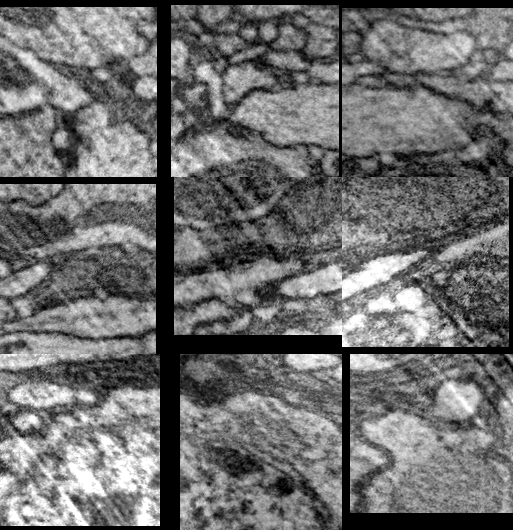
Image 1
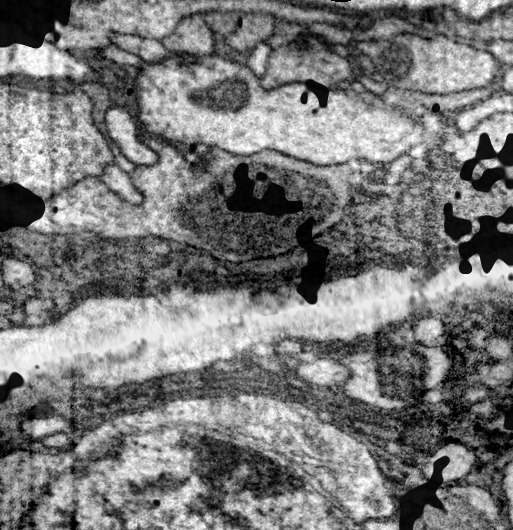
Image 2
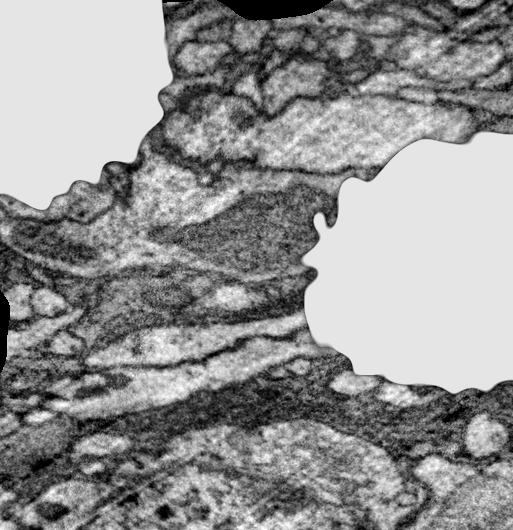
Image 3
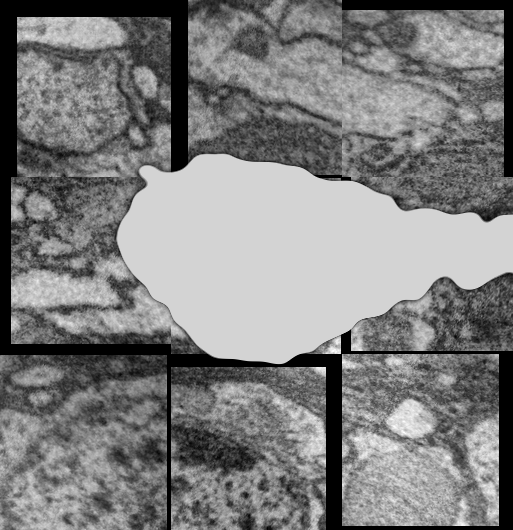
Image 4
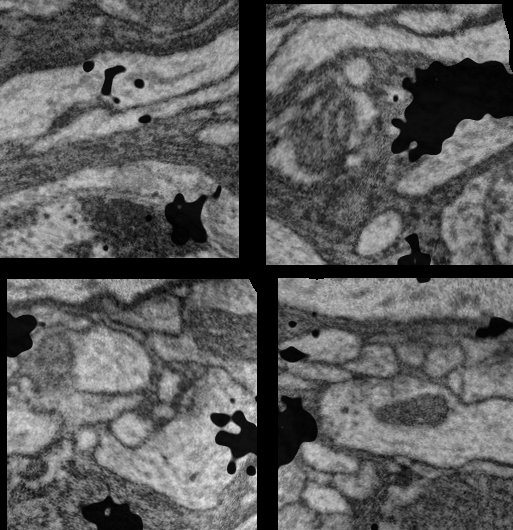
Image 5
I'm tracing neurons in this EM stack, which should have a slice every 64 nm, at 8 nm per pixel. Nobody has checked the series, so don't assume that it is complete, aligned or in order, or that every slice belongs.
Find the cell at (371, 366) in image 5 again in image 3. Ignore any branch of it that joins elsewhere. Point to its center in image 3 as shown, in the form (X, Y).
(195, 58)

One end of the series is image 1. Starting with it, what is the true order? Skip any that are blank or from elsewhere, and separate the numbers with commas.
1, 3, 4, 2, 5

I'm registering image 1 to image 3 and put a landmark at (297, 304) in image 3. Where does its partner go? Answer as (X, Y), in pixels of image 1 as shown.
(246, 252)

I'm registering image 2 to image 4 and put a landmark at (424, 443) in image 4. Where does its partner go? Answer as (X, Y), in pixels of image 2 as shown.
(462, 480)

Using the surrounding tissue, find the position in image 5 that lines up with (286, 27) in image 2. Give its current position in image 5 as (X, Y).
(474, 349)

